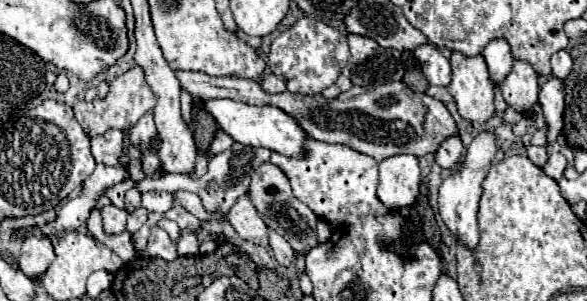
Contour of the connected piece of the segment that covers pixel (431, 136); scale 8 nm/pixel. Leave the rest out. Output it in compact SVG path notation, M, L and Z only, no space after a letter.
M175 70L175 76L181 84L181 90L189 92L193 98L231 98L253 106L277 106L287 112L311 138L327 144L349 146L361 154L375 158L377 162L399 154L413 154L417 158L435 154L443 140L447 140L449 136L459 136L459 128L445 104L427 94L413 92L405 82L351 86L341 96L327 100L321 94L267 94L255 80L213 78L205 76L203 72L185 70Z

